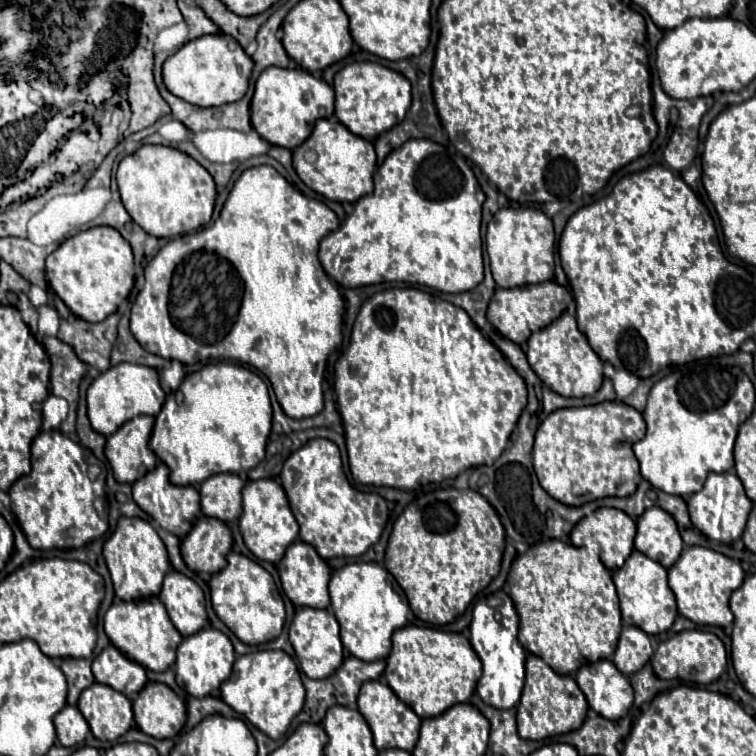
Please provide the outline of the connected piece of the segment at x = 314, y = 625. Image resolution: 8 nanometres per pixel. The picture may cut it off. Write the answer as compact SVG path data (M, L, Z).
M298 608L290 624L290 642L296 652L296 660L308 678L328 678L344 660L344 646L340 642L340 626L330 610Z

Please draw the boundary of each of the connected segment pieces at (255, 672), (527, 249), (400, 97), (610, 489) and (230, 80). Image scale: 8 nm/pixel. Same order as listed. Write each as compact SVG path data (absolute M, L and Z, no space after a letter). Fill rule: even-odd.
M258 650L238 656L230 680L226 680L220 690L221 698L228 706L274 740L288 730L292 718L302 710L306 694L298 666L284 650Z
M500 208L486 234L486 252L494 280L502 288L528 286L554 278L554 226L538 208Z
M352 62L334 76L336 118L354 134L374 140L394 124L402 122L410 108L410 82L404 74L376 62Z
M624 402L554 410L536 432L534 470L540 486L566 506L580 506L604 496L630 496L642 480L632 444L644 434L642 414Z
M208 34L208 36L200 36L196 40L190 40L188 44L184 44L176 54L172 54L166 62L164 62L164 82L166 88L196 106L222 106L226 102L236 102L240 100L246 90L248 90L248 82L250 82L250 74L254 68L254 60L240 50L242 54L242 62L236 50L230 50L228 46L228 38L226 34Z

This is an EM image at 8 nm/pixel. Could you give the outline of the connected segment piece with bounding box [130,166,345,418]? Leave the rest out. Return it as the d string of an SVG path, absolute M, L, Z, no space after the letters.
M254 166L248 168L234 184L226 204L224 212L216 222L212 222L207 227L196 230L194 234L184 234L182 238L170 240L164 248L158 250L158 254L152 258L152 262L144 269L145 284L136 296L136 302L132 306L132 316L130 316L130 332L134 338L138 338L140 346L152 354L158 354L162 358L174 358L180 360L182 364L194 364L202 356L206 358L232 358L238 362L246 362L254 368L258 368L272 384L274 394L284 410L286 416L290 418L308 418L314 416L322 410L324 400L322 400L322 380L324 380L324 370L328 362L328 354L342 342L342 323L345 314L345 301L338 290L338 285L332 278L326 276L318 262L318 244L320 240L328 234L338 230L340 222L338 216L320 200L306 198L298 190L294 190L284 176L280 176L272 166Z

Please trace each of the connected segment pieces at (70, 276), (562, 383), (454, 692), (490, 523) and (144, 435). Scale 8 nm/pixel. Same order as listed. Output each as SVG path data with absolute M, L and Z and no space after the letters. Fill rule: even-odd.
M96 226L64 240L46 258L50 288L86 322L102 322L126 300L134 286L134 256L130 244L110 226Z
M564 312L560 318L556 318L546 328L540 328L528 338L528 362L532 370L550 386L550 390L562 394L562 396L590 396L600 390L604 374L602 374L602 360L598 354L590 348L586 336L578 330L576 318Z
M404 626L398 628L392 634L392 652L386 660L386 670L384 670L384 678L388 682L388 686L394 690L394 694L408 704L420 718L430 718L430 716L438 716L444 710L448 710L452 704L458 702L466 702L470 698L470 694L476 688L478 678L482 676L482 664L480 658L474 654L474 648L470 646L468 638L458 634L458 632L444 632L444 630L436 630L436 628L426 628L426 626Z
M438 488L436 492L414 498L394 522L388 546L386 546L386 570L396 578L406 592L412 612L434 626L442 626L460 616L472 598L484 590L490 580L500 572L500 560L504 552L504 528L490 506L490 502L474 490Z
M136 416L106 438L106 458L118 482L136 482L156 466L156 454L148 446L154 416Z

